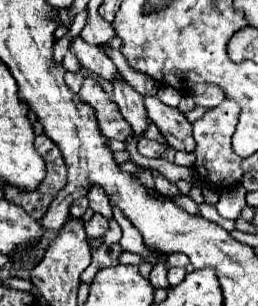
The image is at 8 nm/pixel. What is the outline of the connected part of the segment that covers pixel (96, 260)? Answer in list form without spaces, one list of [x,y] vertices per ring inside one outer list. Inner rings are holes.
[[[103,243],[99,249],[93,249],[93,261],[87,267],[87,271],[83,271],[81,281],[89,285],[93,281],[93,277],[95,277],[97,271],[101,271],[103,267],[115,267],[119,263],[117,259],[119,259],[121,251],[123,249],[119,245],[107,245],[107,243]]]

